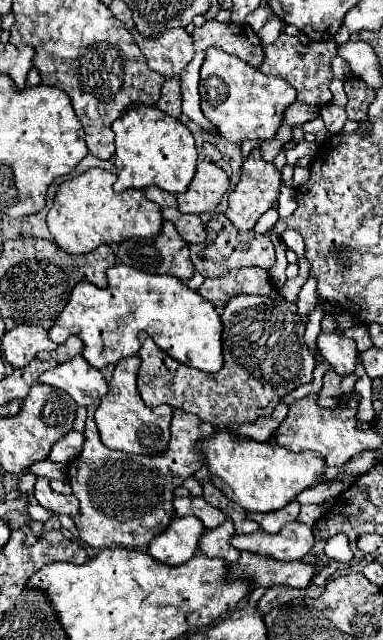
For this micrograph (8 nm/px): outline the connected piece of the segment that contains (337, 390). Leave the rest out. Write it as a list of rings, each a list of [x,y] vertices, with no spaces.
[[[334,369],[326,371],[322,389],[318,393],[318,405],[320,407],[336,407],[338,397],[348,395],[354,389],[354,383],[356,383],[356,375],[344,375],[342,377]]]

